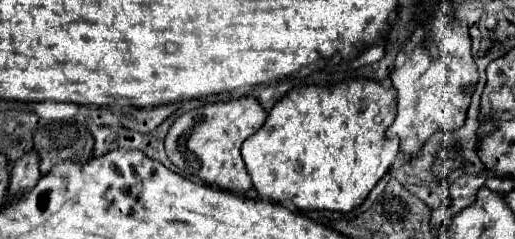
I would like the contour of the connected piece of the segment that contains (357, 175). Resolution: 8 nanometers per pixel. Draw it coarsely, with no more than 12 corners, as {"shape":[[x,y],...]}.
{"shape":[[301,84],[241,146],[259,198],[355,210],[395,90]]}

